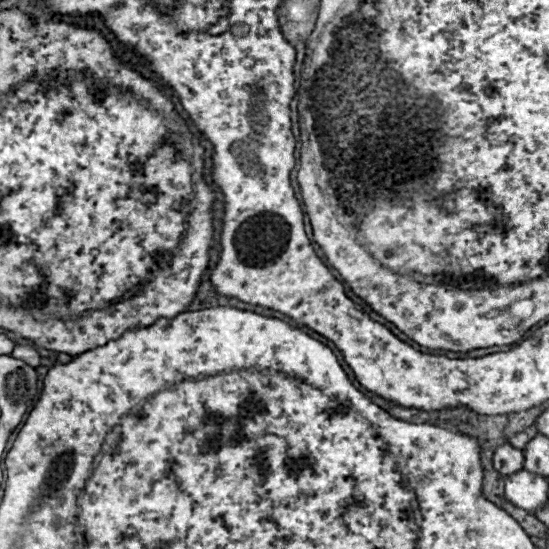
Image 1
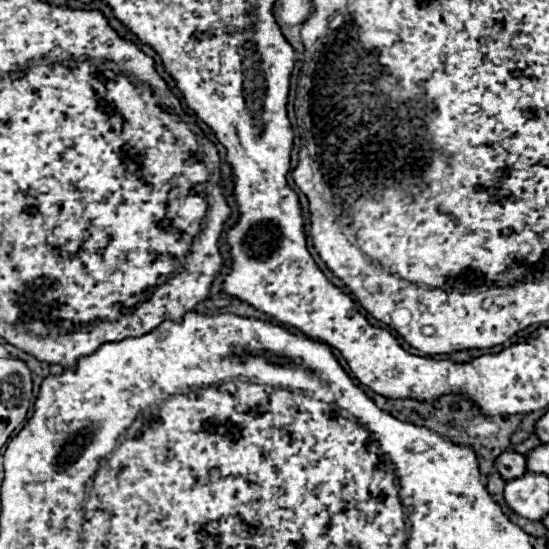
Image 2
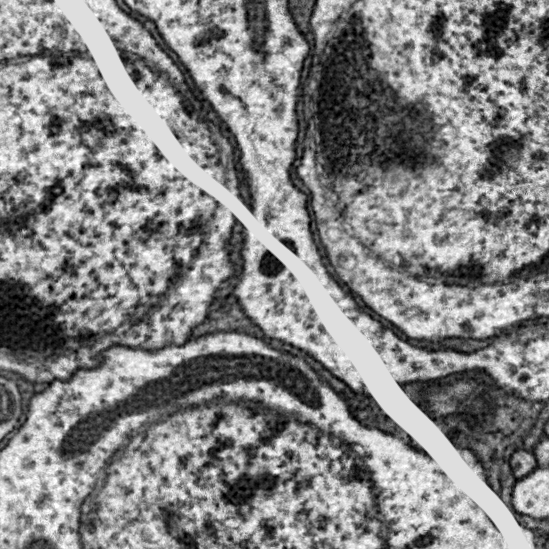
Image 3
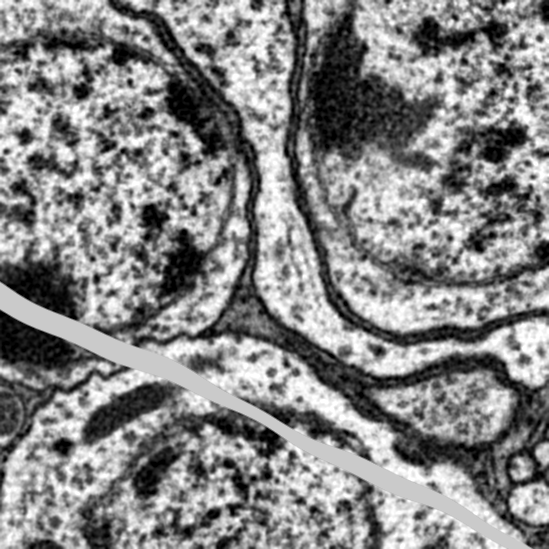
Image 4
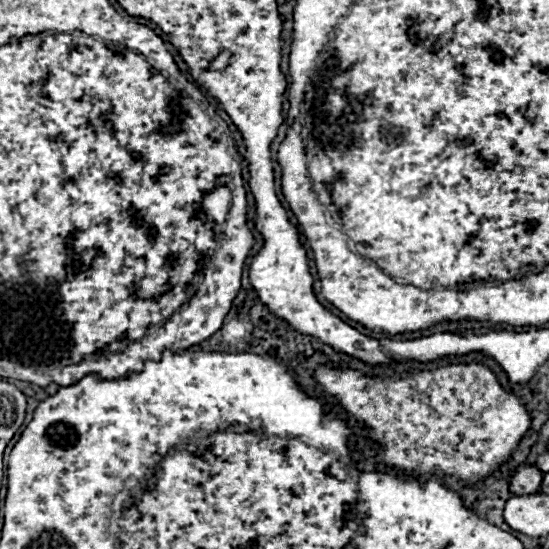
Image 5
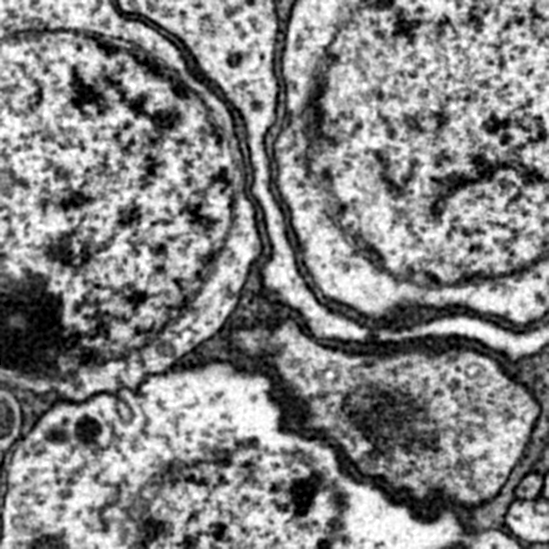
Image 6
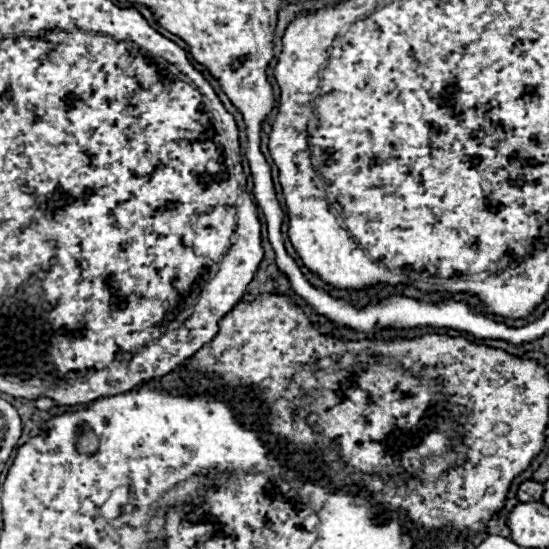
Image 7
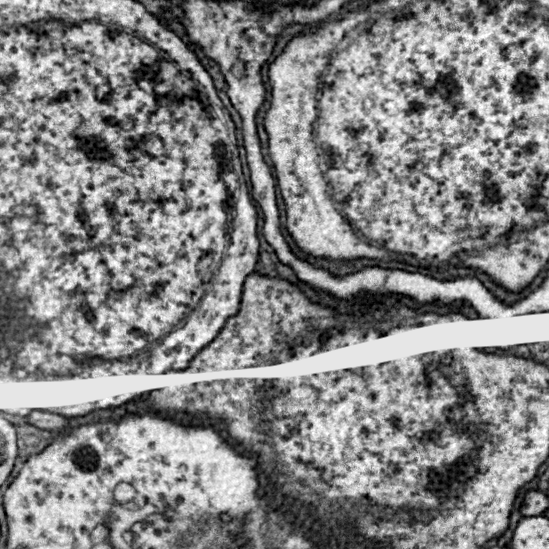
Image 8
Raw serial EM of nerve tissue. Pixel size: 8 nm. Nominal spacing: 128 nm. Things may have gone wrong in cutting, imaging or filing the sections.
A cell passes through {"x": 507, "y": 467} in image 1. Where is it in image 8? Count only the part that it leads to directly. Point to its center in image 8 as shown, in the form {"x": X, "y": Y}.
{"x": 536, "y": 503}

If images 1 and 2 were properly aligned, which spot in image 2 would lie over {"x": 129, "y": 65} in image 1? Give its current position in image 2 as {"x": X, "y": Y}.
{"x": 129, "y": 65}

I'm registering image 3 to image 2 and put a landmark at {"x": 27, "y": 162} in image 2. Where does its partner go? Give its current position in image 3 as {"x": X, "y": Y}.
{"x": 16, "y": 170}

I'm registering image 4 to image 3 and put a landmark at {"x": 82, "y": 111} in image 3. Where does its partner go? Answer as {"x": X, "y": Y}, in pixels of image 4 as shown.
{"x": 95, "y": 97}

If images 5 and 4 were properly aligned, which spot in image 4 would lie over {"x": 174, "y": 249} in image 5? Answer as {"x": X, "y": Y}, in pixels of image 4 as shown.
{"x": 179, "y": 238}

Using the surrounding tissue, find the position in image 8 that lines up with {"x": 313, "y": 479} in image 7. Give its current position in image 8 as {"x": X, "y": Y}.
{"x": 314, "y": 489}

